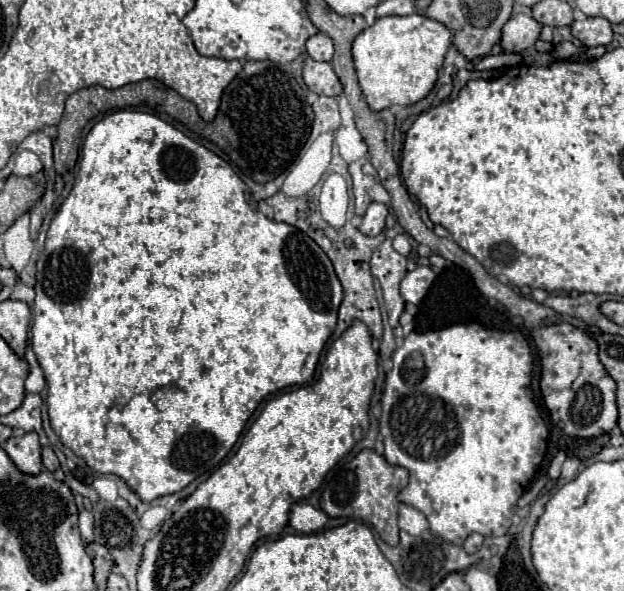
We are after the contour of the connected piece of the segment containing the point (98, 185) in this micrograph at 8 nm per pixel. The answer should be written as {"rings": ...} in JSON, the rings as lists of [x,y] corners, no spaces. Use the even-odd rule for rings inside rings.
{"rings":[[[117,110],[113,114],[109,114],[107,118],[103,118],[101,122],[97,122],[91,132],[87,134],[85,142],[83,142],[83,160],[81,160],[81,168],[79,168],[79,174],[75,178],[75,184],[73,184],[73,190],[71,194],[67,196],[67,200],[59,206],[59,210],[55,212],[51,224],[49,224],[49,230],[47,230],[47,248],[43,248],[39,260],[37,260],[37,284],[35,284],[35,302],[33,302],[33,328],[31,328],[31,346],[33,346],[33,352],[37,356],[37,362],[39,366],[43,368],[45,372],[45,380],[47,380],[47,386],[49,386],[49,396],[47,396],[47,406],[49,406],[49,418],[51,418],[51,428],[55,430],[55,434],[61,438],[61,442],[71,448],[73,452],[81,457],[85,463],[96,472],[103,472],[103,474],[115,474],[119,478],[123,478],[137,494],[143,502],[151,502],[155,498],[161,498],[161,496],[167,496],[167,494],[175,494],[179,490],[183,490],[189,482],[193,482],[195,478],[199,478],[201,474],[217,468],[221,464],[221,460],[231,452],[231,448],[235,446],[237,438],[241,436],[247,420],[251,418],[251,414],[257,410],[257,406],[269,396],[273,394],[275,390],[283,390],[283,388],[289,388],[289,386],[297,386],[297,384],[307,384],[313,380],[313,374],[315,374],[315,366],[317,366],[317,360],[319,360],[319,354],[327,342],[327,338],[331,336],[331,332],[335,330],[335,324],[337,324],[337,308],[341,304],[341,298],[343,298],[343,290],[341,290],[341,282],[337,280],[335,276],[335,270],[333,270],[333,264],[331,260],[327,258],[327,254],[309,238],[309,262],[307,262],[307,234],[297,230],[295,226],[289,226],[289,224],[277,224],[273,220],[267,220],[259,210],[257,210],[257,202],[249,196],[249,188],[245,182],[241,182],[241,178],[233,172],[233,168],[223,160],[219,158],[217,154],[213,154],[211,150],[207,150],[205,146],[197,144],[195,140],[187,138],[183,132],[179,132],[177,128],[169,126],[165,120],[153,116],[153,114],[147,114],[147,112],[133,112],[133,110]],[[171,396],[175,398],[175,404],[173,408],[175,410],[167,410],[167,402],[171,400]]]}

